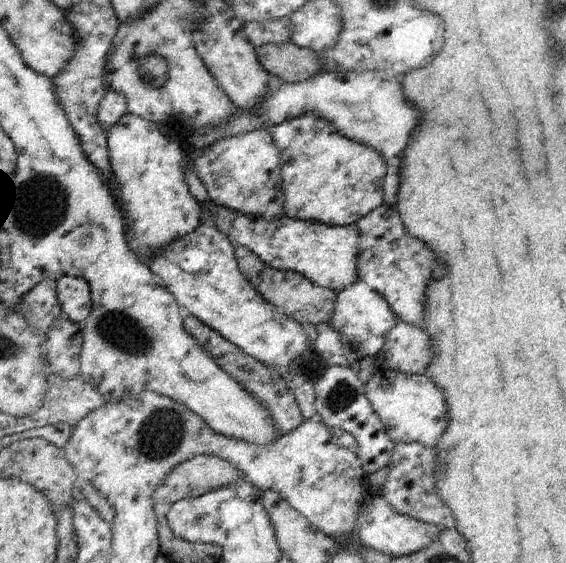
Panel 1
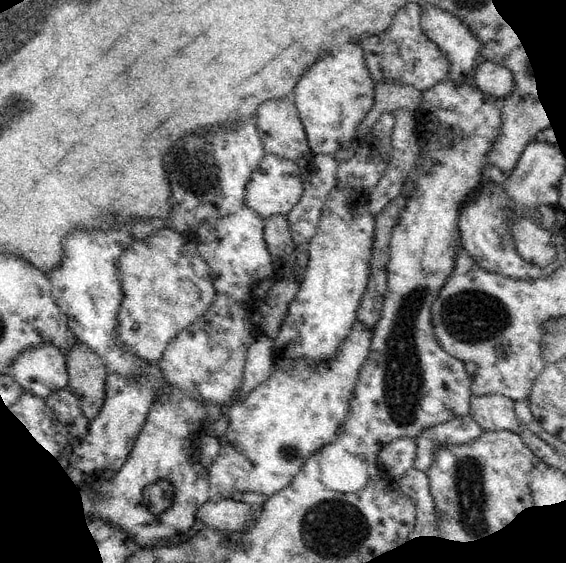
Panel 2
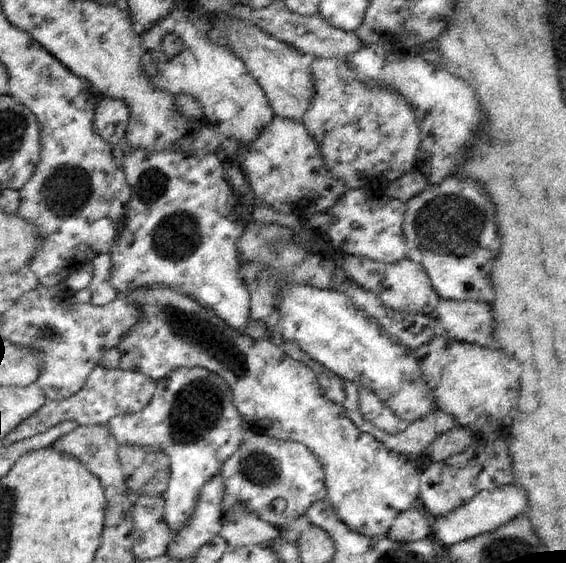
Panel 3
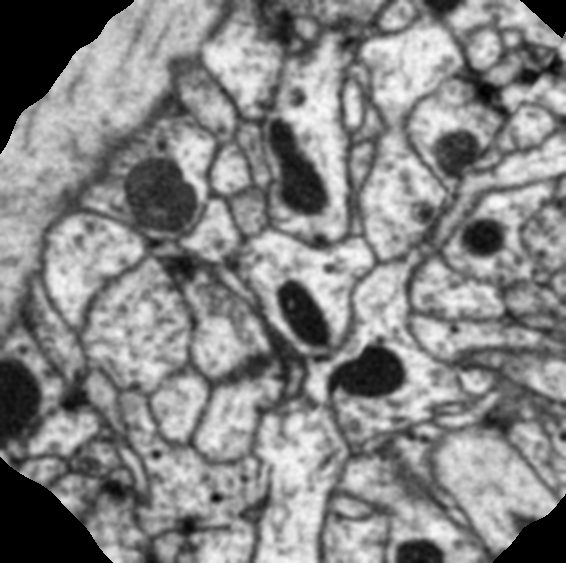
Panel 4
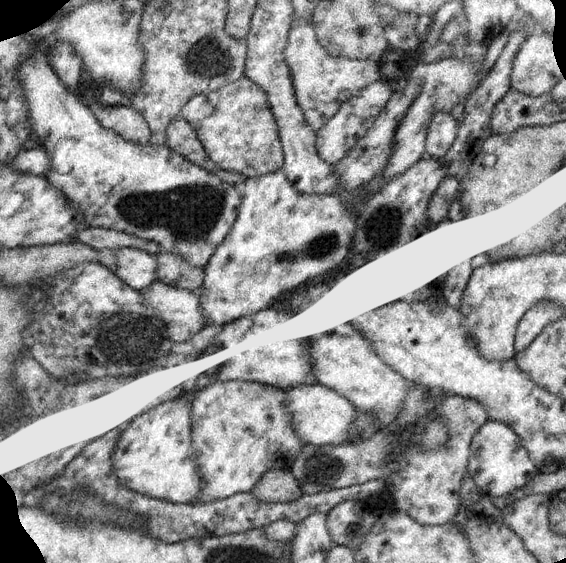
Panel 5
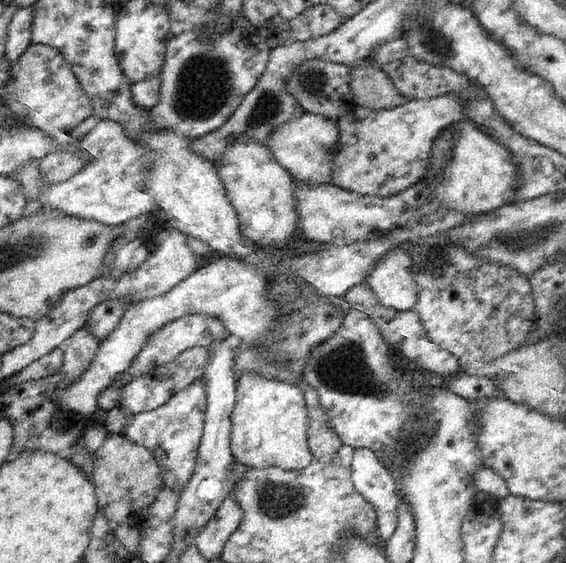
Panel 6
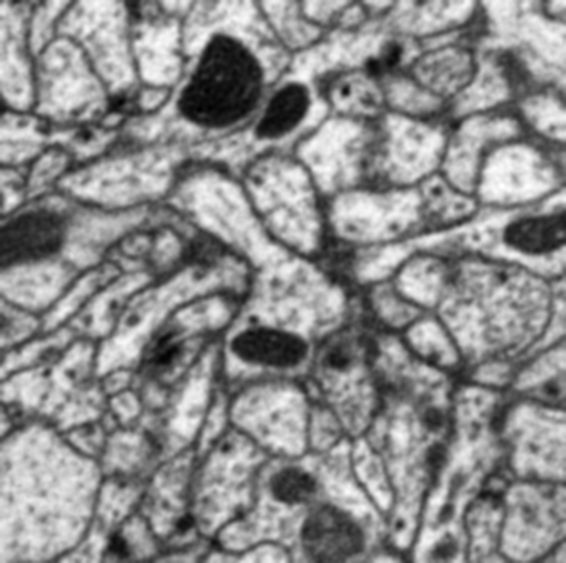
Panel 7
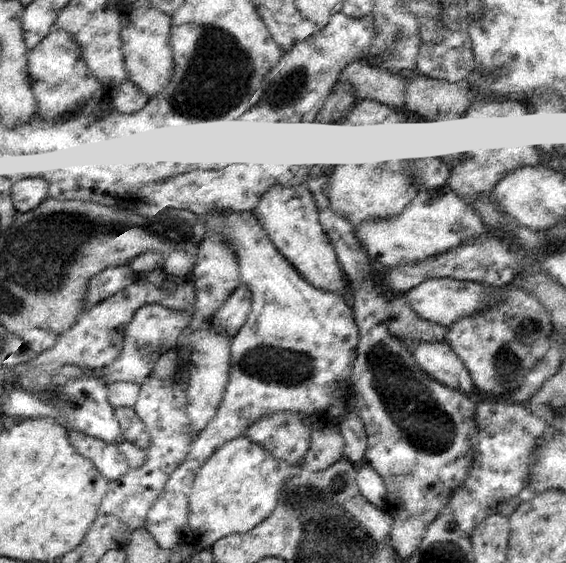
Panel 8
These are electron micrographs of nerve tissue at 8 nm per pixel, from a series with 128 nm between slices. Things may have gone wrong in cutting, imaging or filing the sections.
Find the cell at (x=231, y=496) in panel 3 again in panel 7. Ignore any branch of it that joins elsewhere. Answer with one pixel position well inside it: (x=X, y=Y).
(x=314, y=506)

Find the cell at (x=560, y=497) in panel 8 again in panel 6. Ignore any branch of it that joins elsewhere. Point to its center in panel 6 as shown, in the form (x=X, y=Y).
(x=532, y=533)

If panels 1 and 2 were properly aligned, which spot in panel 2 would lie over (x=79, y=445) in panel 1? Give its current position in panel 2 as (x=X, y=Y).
(x=524, y=383)

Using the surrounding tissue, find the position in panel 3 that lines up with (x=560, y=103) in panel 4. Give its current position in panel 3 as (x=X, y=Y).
(x=238, y=560)

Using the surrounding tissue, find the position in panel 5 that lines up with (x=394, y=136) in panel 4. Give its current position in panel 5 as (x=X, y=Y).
(x=179, y=102)

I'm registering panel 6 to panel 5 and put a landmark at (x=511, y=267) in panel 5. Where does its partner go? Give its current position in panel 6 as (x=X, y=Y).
(x=73, y=215)

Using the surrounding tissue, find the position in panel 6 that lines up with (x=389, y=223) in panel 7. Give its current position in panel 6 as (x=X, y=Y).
(x=373, y=226)

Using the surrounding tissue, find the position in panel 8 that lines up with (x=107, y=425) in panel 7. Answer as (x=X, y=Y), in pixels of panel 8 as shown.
(x=107, y=438)

